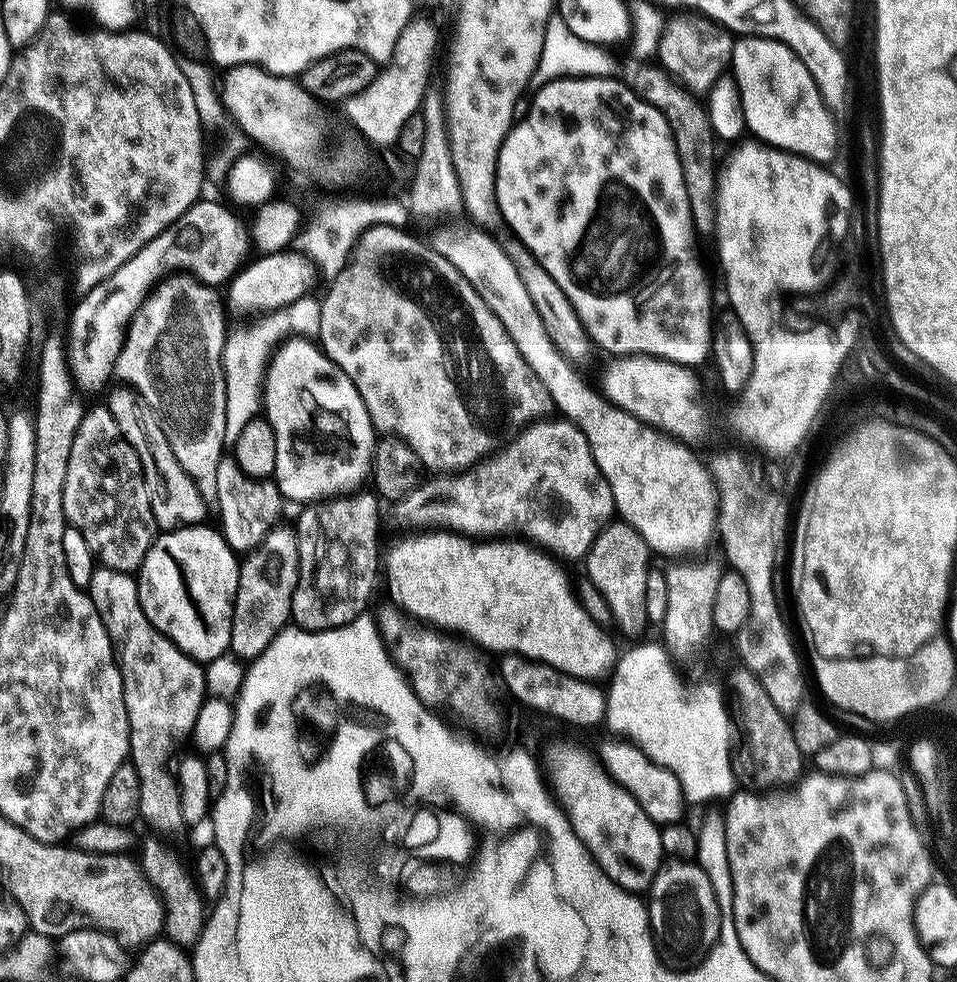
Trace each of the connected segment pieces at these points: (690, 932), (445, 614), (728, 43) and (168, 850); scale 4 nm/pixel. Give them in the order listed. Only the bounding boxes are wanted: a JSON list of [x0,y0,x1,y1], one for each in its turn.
[[646,859,720,966],[382,530,618,681],[659,16,735,96],[138,840,206,946]]

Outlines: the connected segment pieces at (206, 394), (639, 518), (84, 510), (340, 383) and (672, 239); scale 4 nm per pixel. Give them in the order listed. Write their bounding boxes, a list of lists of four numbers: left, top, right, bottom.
[[114,274,226,502],[430,222,718,558],[62,406,158,574],[262,338,378,502],[496,76,714,366]]

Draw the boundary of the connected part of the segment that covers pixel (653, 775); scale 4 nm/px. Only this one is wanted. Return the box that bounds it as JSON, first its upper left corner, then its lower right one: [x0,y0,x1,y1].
[599,738,686,826]

